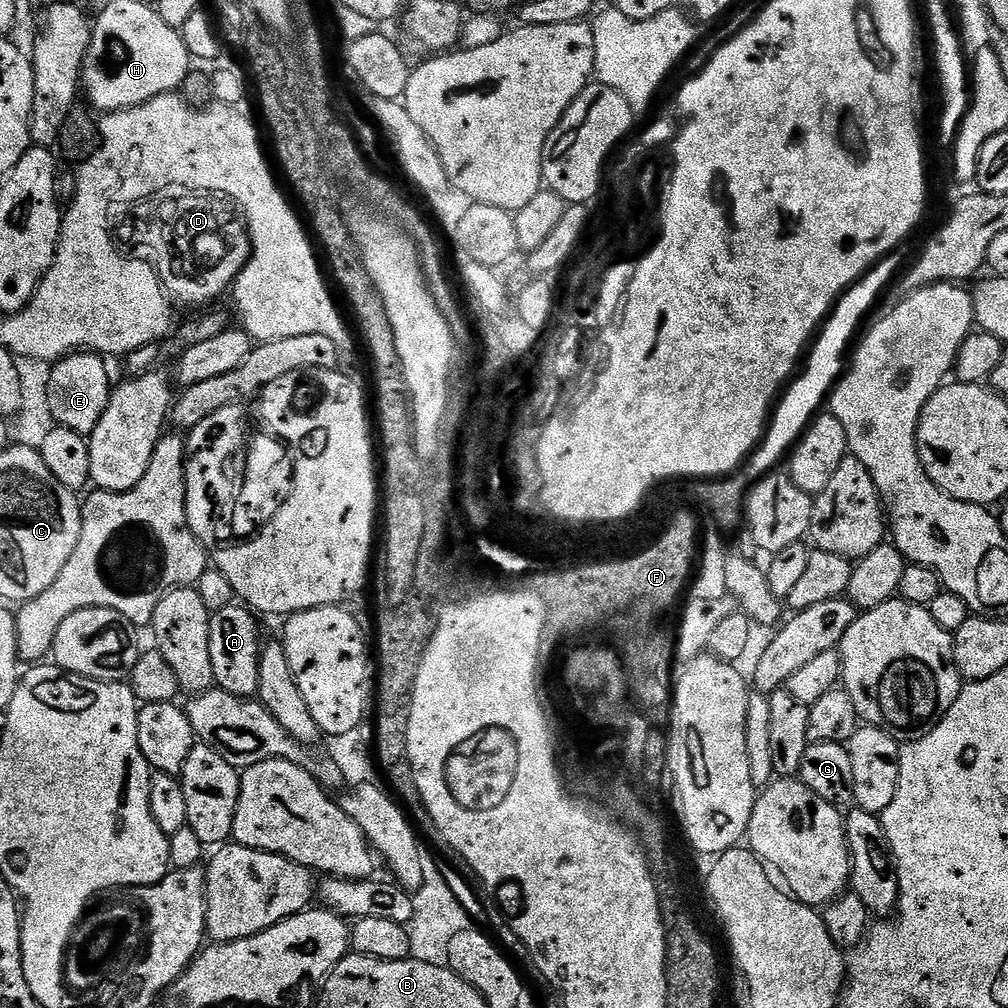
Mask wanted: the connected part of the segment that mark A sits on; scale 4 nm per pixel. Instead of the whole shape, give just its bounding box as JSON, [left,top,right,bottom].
[210,603,260,698]

